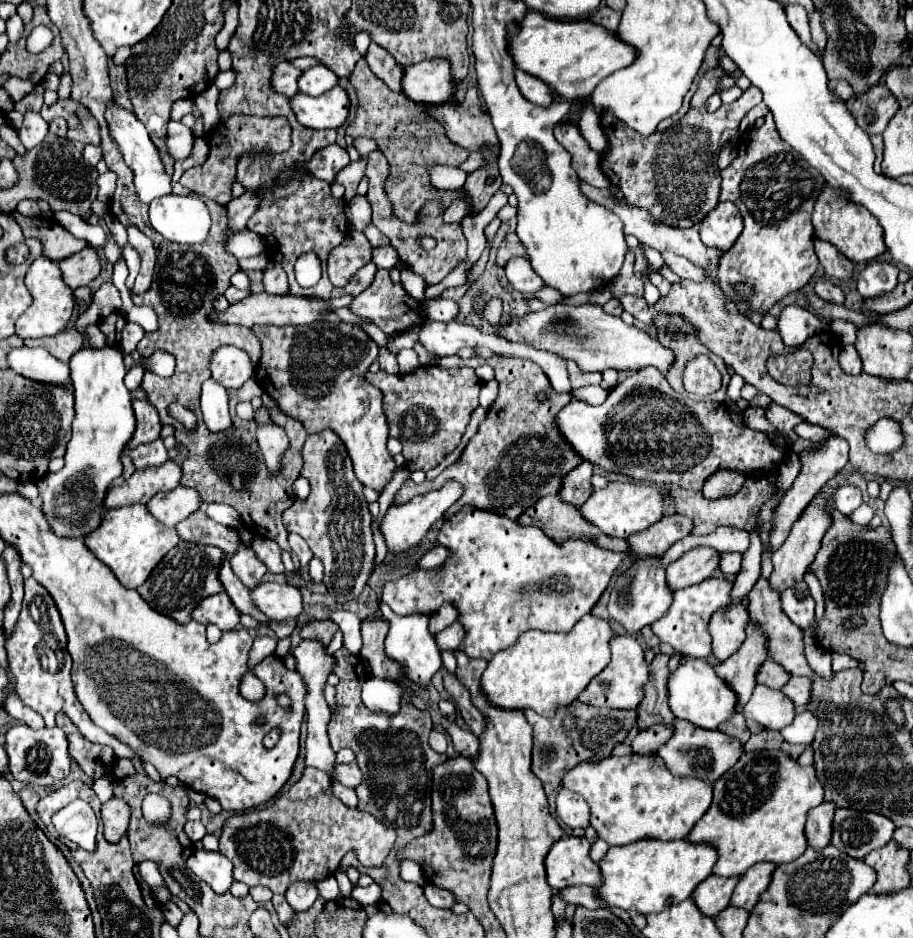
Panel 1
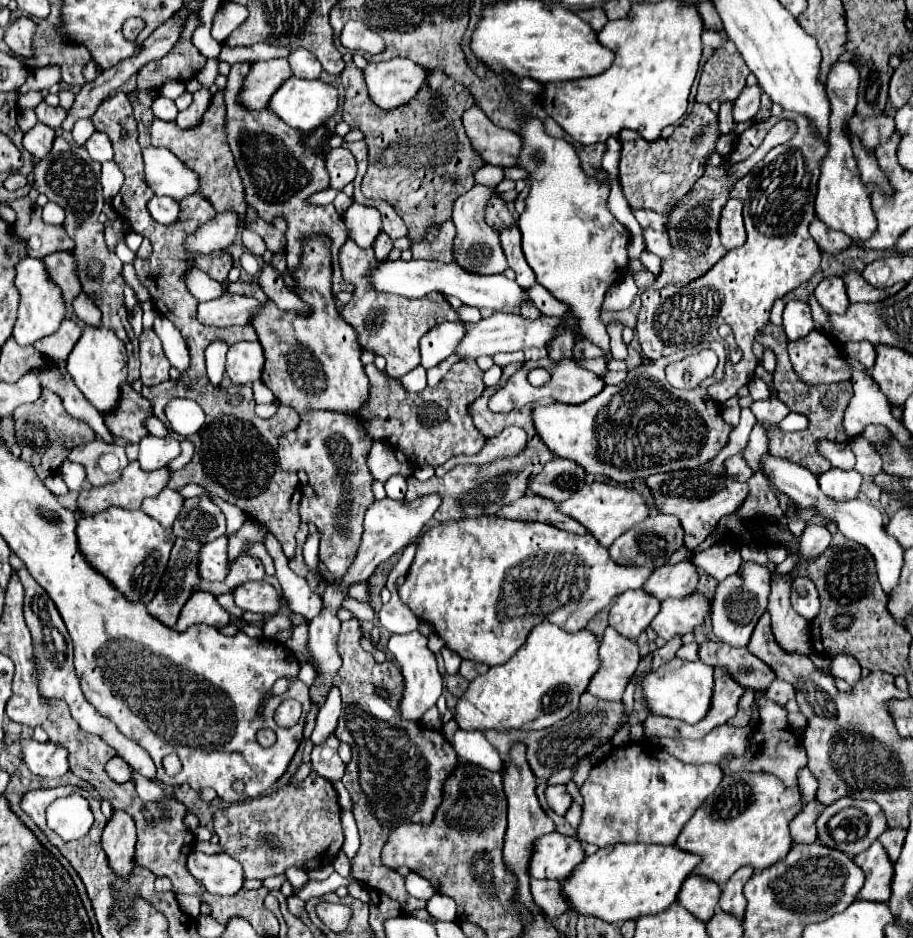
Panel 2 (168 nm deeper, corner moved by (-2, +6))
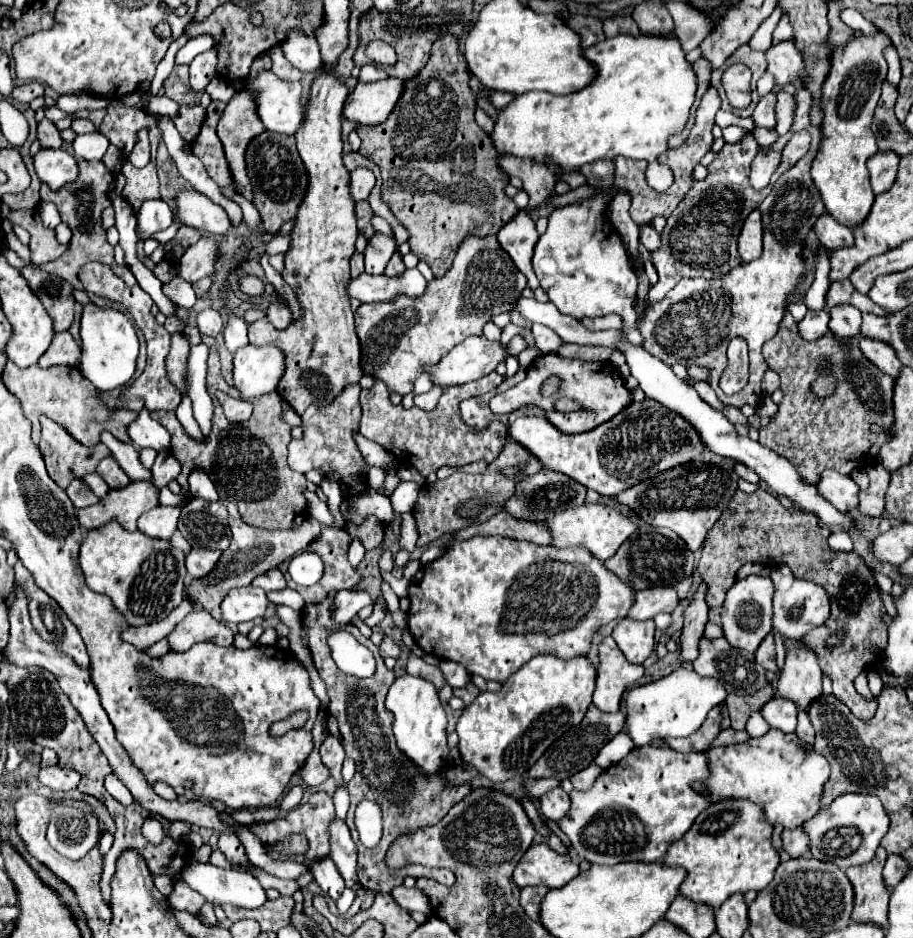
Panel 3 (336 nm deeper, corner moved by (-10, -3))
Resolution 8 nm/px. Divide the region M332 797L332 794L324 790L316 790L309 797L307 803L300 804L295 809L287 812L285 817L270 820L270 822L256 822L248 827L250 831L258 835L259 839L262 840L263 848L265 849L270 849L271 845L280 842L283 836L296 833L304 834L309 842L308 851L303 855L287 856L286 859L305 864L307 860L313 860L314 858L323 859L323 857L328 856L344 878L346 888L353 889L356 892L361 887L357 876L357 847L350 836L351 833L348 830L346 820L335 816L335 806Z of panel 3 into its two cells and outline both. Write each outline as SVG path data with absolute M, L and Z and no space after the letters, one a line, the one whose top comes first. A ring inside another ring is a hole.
M314 791L309 797L308 802L298 805L295 809L287 812L285 817L277 818L276 820L270 820L270 822L262 822L251 824L248 827L250 831L258 835L262 840L263 848L270 849L270 846L280 842L283 836L290 834L304 834L309 842L308 851L303 855L287 856L289 861L296 861L296 863L305 864L307 860L313 860L314 858L323 859L329 854L330 842L329 842L329 825L335 818L335 806L332 799L333 795L328 792Z
M335 816L329 825L330 851L327 855L344 878L346 888L354 892L361 887L357 876L357 850L346 820Z

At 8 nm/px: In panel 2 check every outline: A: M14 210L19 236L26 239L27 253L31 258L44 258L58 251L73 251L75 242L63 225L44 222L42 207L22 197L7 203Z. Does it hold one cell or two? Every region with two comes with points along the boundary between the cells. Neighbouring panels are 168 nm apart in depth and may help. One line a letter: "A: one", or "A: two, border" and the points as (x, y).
A: one

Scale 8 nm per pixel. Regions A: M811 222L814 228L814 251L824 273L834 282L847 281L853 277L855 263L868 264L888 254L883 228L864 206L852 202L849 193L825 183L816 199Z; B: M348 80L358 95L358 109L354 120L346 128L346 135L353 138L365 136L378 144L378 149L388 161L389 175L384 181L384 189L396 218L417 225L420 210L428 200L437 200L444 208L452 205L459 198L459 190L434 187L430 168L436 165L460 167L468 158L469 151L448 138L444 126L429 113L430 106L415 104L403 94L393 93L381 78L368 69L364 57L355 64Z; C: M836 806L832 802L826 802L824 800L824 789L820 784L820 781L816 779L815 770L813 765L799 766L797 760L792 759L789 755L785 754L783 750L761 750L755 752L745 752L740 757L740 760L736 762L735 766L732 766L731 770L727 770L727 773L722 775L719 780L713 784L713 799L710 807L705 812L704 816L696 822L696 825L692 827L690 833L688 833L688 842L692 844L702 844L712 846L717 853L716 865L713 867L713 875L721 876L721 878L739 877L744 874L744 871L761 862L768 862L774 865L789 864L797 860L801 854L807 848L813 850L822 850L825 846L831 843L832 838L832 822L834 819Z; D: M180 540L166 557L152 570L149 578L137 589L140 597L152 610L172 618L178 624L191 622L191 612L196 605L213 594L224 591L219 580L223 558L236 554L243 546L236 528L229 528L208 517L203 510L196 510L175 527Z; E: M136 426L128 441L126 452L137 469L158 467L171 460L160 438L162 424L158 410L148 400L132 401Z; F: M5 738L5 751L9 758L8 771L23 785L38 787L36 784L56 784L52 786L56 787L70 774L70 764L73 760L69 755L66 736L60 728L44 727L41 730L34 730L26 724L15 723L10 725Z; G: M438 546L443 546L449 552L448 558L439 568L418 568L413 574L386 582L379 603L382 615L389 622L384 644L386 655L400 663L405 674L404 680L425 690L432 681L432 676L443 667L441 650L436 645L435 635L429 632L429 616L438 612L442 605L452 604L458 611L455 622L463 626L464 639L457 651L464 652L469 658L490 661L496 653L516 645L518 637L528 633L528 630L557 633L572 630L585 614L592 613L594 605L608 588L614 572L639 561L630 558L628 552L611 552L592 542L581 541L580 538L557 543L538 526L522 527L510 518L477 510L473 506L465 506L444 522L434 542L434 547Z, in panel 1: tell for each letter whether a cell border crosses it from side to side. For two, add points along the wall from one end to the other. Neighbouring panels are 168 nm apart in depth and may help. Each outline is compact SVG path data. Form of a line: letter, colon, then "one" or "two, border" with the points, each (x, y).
A: two, border (815, 237), (830, 241), (853, 264)
B: one
C: two, border (825, 801), (812, 807), (807, 812), (803, 834), (808, 846)
D: two, border (180, 540), (193, 541), (201, 545), (213, 545), (218, 547), (227, 556)
E: two, border (159, 438), (157, 437), (149, 442), (126, 449)
F: one
G: two, border (381, 602), (383, 601), (396, 613), (402, 615), (424, 613), (428, 617)

